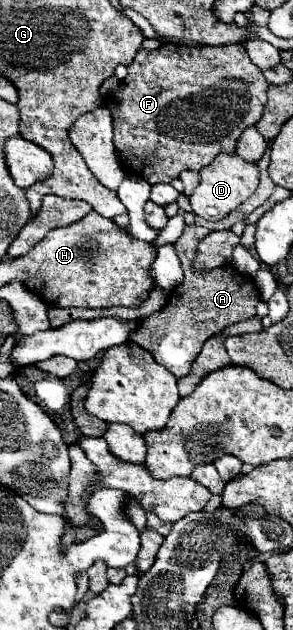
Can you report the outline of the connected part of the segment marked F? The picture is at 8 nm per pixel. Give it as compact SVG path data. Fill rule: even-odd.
M164 44L156 50L140 50L132 66L128 66L128 76L120 82L118 90L106 94L100 104L112 114L114 148L120 154L134 154L134 158L122 162L124 172L128 176L140 176L148 184L158 184L172 182L184 170L202 170L218 154L234 152L238 136L260 120L266 106L266 88L268 82L262 70L252 64L242 44L202 48Z

